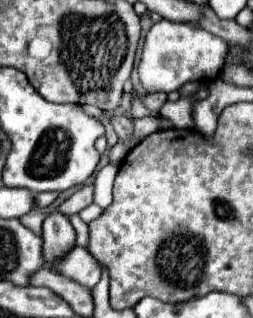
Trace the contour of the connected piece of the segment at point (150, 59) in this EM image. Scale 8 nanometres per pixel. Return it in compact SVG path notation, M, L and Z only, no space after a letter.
M161 19L147 33L139 61L139 77L147 93L179 91L189 81L211 81L219 77L225 53L227 43L223 43L223 39L211 35L209 31L203 31L201 27L191 23L181 25Z

